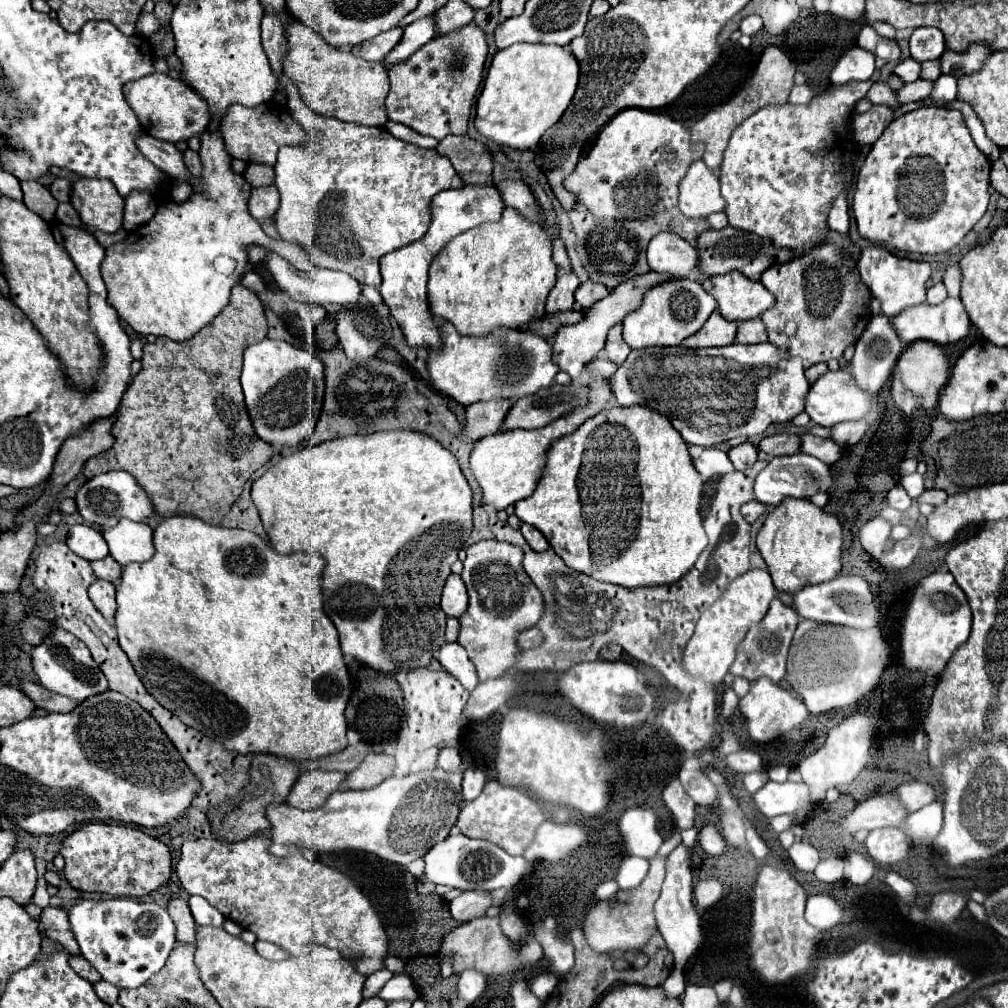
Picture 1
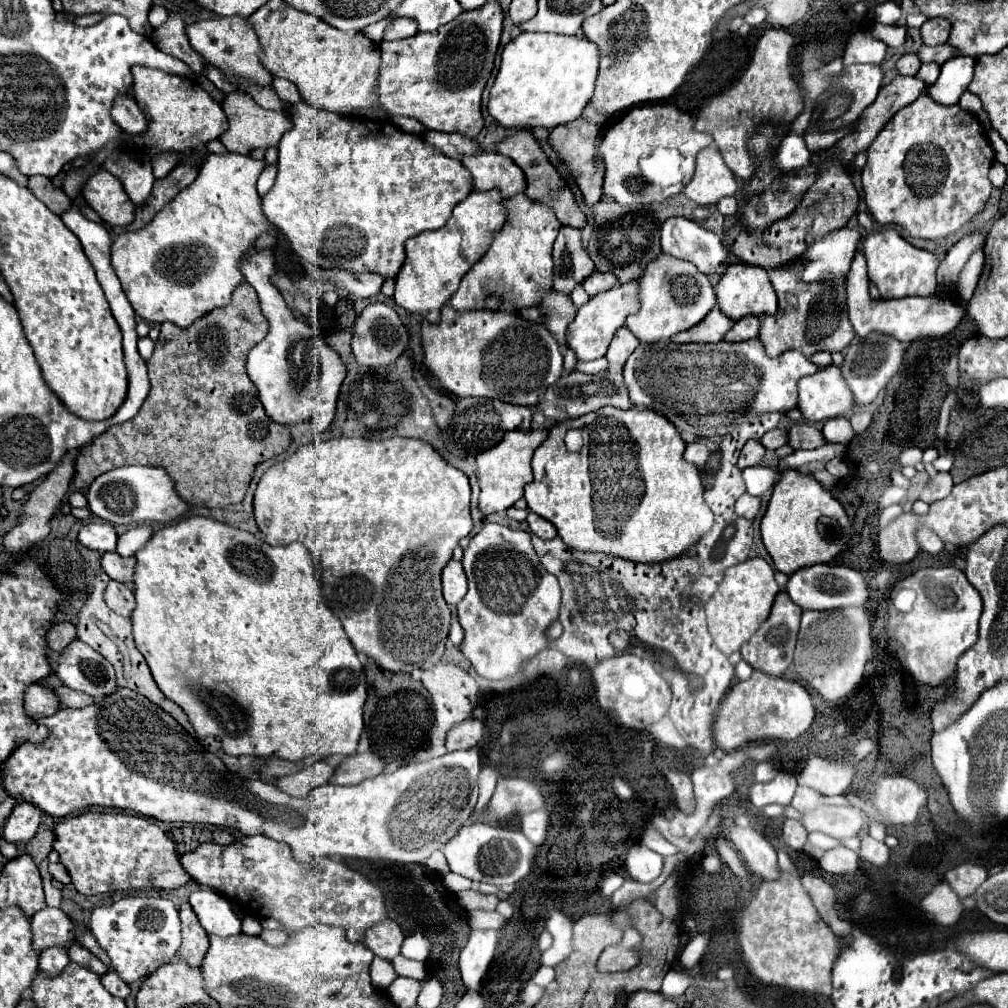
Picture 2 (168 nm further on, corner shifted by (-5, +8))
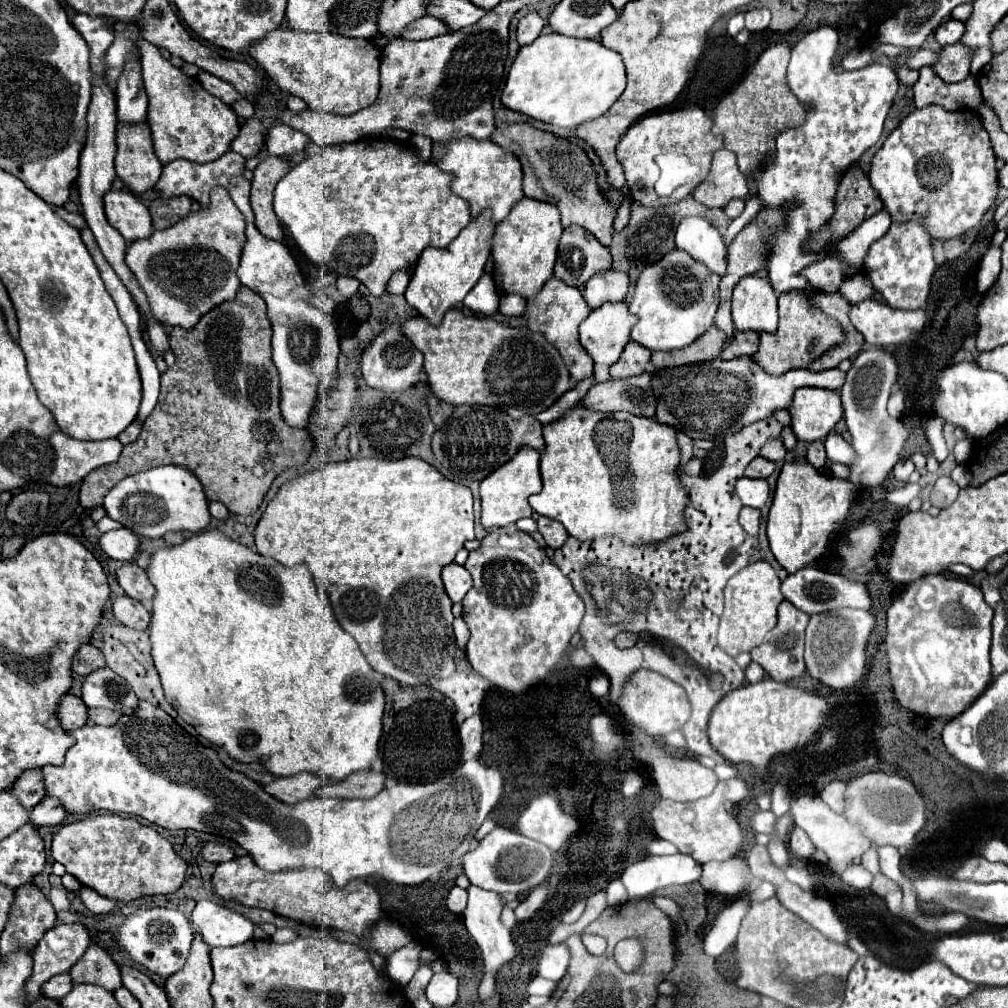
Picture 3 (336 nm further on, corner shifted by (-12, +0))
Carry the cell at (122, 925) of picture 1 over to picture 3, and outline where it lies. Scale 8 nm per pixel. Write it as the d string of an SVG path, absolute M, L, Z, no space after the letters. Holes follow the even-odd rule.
M140 908L126 916L124 924L116 930L114 936L118 946L128 952L136 964L158 976L170 976L178 972L184 966L192 946L190 920L182 912L170 908Z

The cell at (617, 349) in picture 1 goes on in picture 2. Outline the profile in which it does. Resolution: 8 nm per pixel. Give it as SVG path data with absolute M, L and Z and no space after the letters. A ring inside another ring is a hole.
M621 326L613 336L605 358L613 364L625 364L625 360L633 354L637 344L639 344L639 340L631 334L631 330L627 326Z

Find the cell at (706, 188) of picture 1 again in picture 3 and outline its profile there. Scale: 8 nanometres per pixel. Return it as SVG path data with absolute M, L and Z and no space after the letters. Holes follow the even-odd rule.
M720 148L714 152L712 170L692 196L708 208L724 208L730 200L748 196L748 180L738 170L736 156L730 150Z

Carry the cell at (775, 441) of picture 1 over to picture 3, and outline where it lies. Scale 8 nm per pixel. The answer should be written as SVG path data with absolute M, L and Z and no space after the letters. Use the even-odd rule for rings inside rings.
M772 438L772 440L768 440L768 442L762 446L760 456L766 458L766 460L772 460L772 462L780 462L780 460L784 460L784 456L786 456L786 448L784 448L784 444L782 444L780 438Z

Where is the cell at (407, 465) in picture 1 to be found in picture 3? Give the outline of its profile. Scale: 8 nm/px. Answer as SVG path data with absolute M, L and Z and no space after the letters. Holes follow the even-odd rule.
M360 458L360 460L346 460L346 462L328 462L320 470L308 472L280 488L276 498L268 504L264 510L256 530L254 530L254 544L256 552L264 554L268 558L274 558L276 562L284 566L294 566L294 564L308 564L312 566L314 574L318 578L324 578L328 582L328 598L334 608L336 620L340 626L360 644L362 654L366 656L368 664L380 672L382 676L394 678L400 684L406 686L418 686L418 684L428 684L432 678L446 678L456 670L454 664L454 654L456 654L456 642L454 642L454 632L452 632L452 602L442 586L440 580L440 570L450 564L456 556L456 552L464 546L466 540L474 540L474 514L472 514L472 492L470 488L462 484L454 484L446 480L434 466L420 458L402 458L400 462L386 462L386 460L376 460L376 458Z

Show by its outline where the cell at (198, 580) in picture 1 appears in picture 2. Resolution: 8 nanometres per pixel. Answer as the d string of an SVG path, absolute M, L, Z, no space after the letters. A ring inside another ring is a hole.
M189 516L181 518L173 524L163 526L153 534L153 538L145 544L143 550L137 552L139 560L135 566L135 600L137 606L131 614L133 622L133 638L137 650L145 656L153 680L161 688L161 692L179 704L183 712L189 716L197 734L211 734L221 738L225 754L231 756L257 756L257 758L285 758L285 760L301 760L305 756L331 756L331 754L353 754L363 732L363 704L367 700L367 684L363 676L363 666L357 658L353 644L349 642L341 620L327 608L323 600L321 574L311 558L311 552L301 544L293 542L289 546L269 546L261 538L251 532L239 530L225 522L217 522L205 516Z

